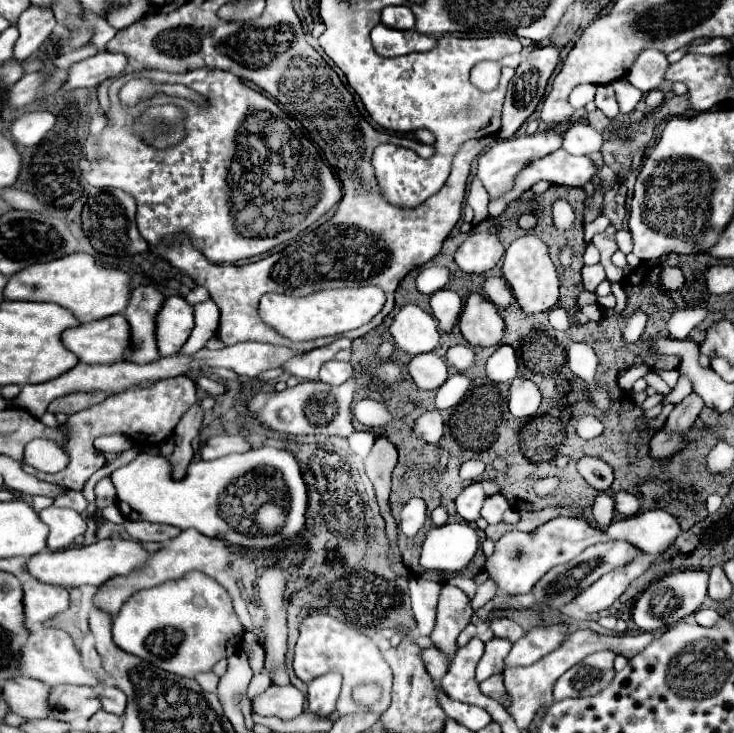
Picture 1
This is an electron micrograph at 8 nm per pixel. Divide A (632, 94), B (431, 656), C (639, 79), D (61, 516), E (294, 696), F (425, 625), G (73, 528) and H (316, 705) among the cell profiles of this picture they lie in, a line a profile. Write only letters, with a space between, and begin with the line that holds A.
A
B
C
D G
E
F
H

